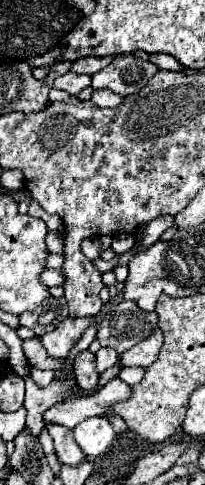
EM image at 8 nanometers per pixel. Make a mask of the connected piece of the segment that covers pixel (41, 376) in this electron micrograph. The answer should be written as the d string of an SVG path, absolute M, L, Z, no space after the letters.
M30 365L28 369L30 369L32 381L34 381L38 387L48 387L48 385L52 383L52 371L42 371L42 369L34 367L34 365Z

